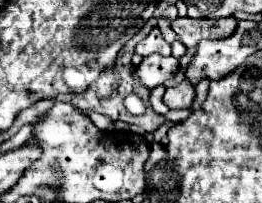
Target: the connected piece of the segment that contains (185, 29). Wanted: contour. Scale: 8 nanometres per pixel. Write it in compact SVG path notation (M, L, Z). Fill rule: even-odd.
M177 17L171 23L171 29L177 33L179 41L191 49L197 47L203 39L225 39L235 33L237 19L225 17L225 19L189 19L189 17Z

